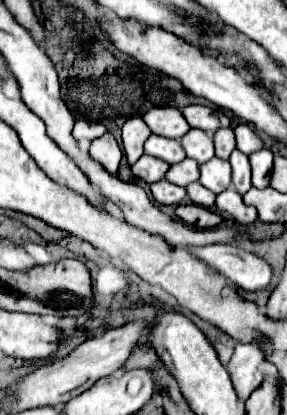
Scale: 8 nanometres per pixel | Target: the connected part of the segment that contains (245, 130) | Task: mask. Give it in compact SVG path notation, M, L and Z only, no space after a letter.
M238 124L234 128L234 134L236 134L236 148L244 154L252 154L264 146L262 140L258 138L258 134L248 124Z

